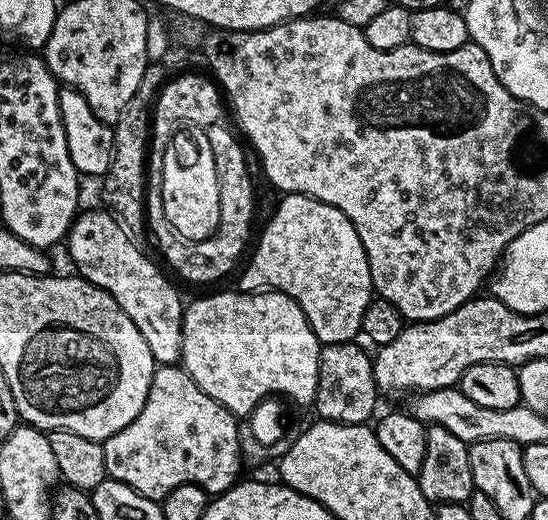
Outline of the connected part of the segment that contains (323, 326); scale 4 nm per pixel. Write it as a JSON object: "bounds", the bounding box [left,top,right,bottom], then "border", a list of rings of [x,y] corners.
{"bounds":[240,193,375,345],"border":[[[287,193],[280,200],[273,218],[266,223],[265,230],[257,241],[257,250],[254,251],[249,266],[240,270],[240,288],[244,292],[255,293],[268,287],[295,299],[322,345],[354,340],[361,333],[363,311],[375,297],[371,267],[367,263],[367,251],[363,251],[359,231],[355,231],[351,219],[347,219],[339,207],[328,205],[314,197]]]}

